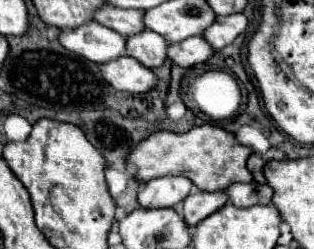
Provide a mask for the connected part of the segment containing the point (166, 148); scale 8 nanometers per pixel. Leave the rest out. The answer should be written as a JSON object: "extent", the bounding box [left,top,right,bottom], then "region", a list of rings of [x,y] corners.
{"extent":[126,123,252,191],"region":[[[206,123],[202,127],[192,127],[188,133],[156,131],[138,143],[138,147],[130,149],[126,163],[134,165],[134,179],[140,185],[154,177],[182,175],[190,179],[200,191],[220,191],[236,181],[252,183],[252,173],[246,169],[246,159],[250,153],[252,149],[240,145],[232,133],[224,131],[218,125]]]}

